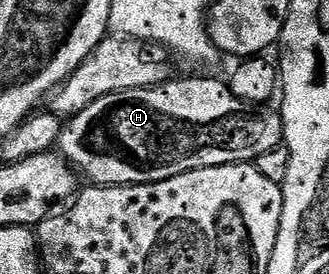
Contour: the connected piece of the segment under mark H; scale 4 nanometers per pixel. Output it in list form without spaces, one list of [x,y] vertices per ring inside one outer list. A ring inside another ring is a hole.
[[[172,77],[165,83],[109,93],[93,101],[62,124],[57,147],[72,168],[79,173],[84,171],[92,184],[126,185],[159,183],[171,175],[192,171],[194,167],[217,167],[224,156],[229,157],[232,163],[242,163],[251,157],[247,155],[264,155],[283,142],[283,116],[276,108],[274,111],[271,105],[256,105],[237,98],[224,80],[222,83],[219,79]],[[99,159],[103,163],[115,160],[111,168],[99,167]]]

